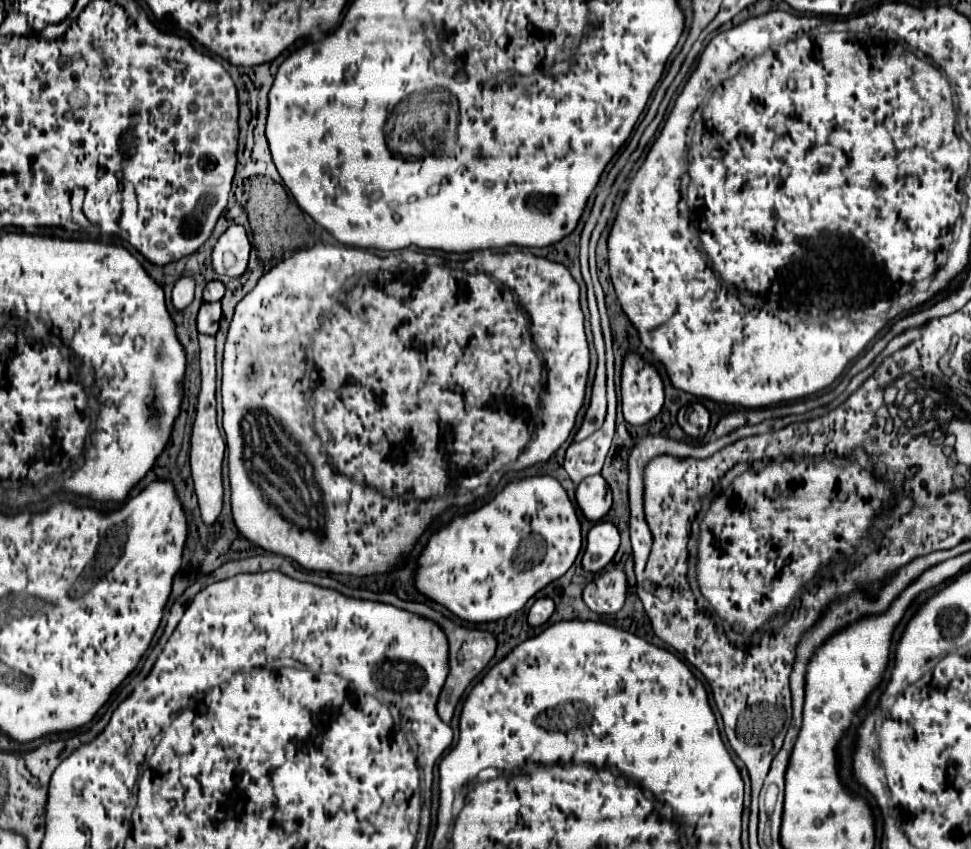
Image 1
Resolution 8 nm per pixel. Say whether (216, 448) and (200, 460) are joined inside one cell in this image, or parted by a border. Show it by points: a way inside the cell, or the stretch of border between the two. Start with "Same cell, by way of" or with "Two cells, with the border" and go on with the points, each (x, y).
Same cell, by way of (211, 455)

